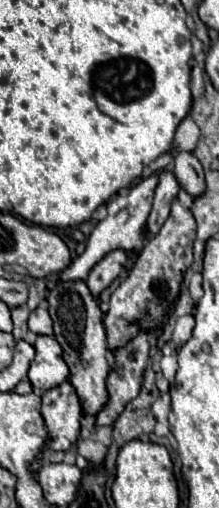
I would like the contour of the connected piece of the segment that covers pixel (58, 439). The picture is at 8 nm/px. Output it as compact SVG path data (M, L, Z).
M65 381L55 389L45 391L41 415L47 425L47 449L69 451L79 437L79 419L83 415L75 387Z

